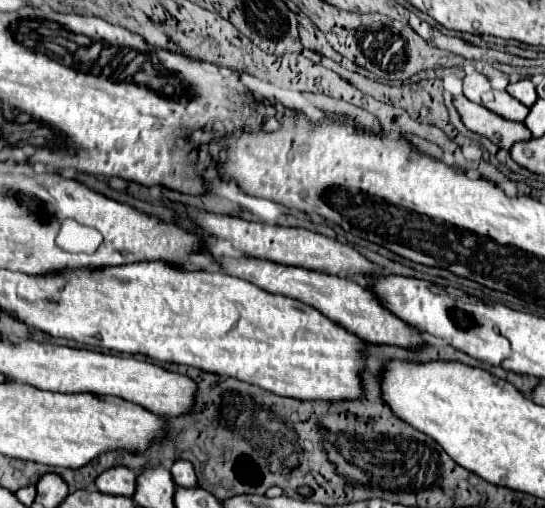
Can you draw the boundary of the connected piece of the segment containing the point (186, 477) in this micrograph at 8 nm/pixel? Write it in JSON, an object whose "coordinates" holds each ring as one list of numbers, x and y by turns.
{"coordinates":[[176,459,170,471,172,471,172,477,174,477,176,485,196,487,196,475,194,475,194,467,192,467,190,461,186,461,186,459]]}

